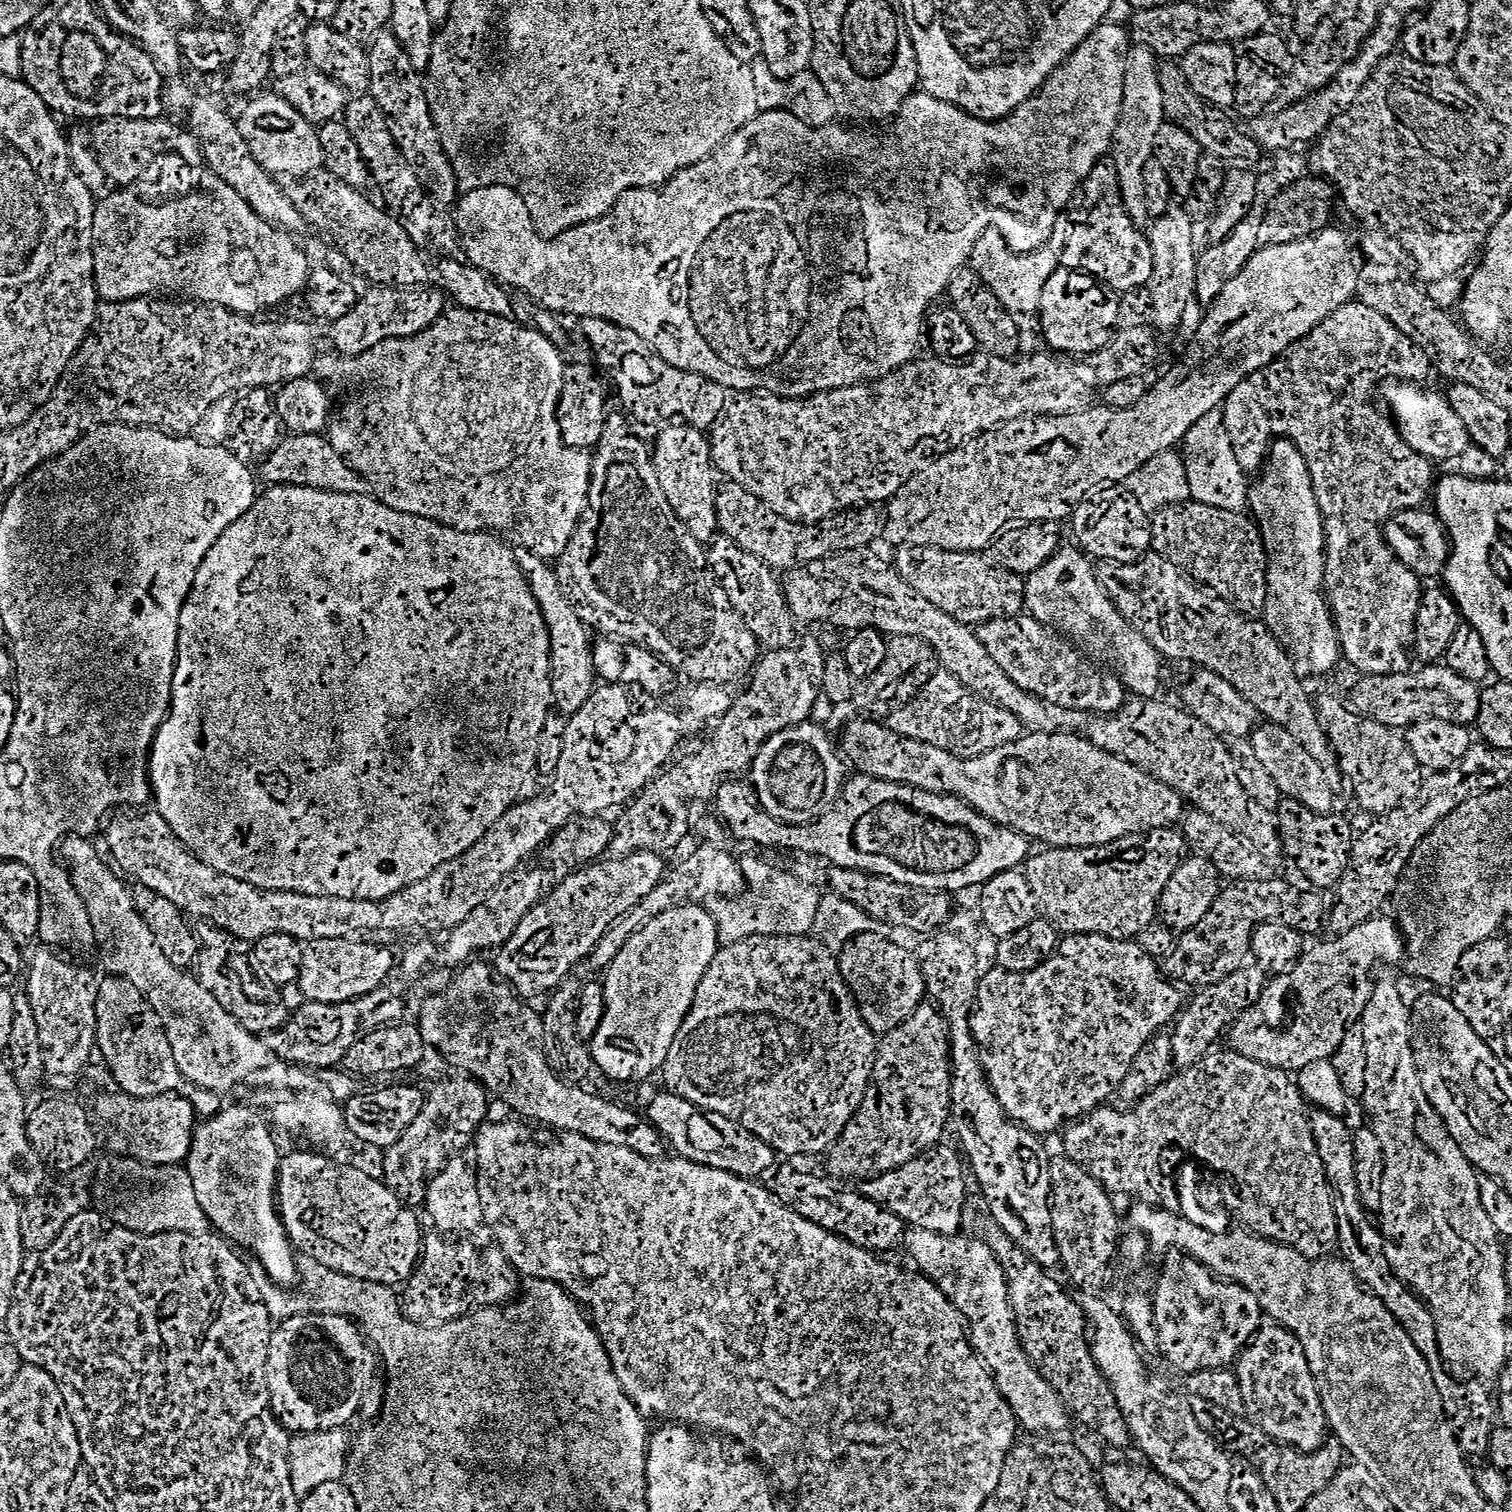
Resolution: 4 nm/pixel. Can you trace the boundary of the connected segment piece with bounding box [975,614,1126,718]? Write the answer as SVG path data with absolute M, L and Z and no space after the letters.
M1029 614L991 620L979 625L975 629L975 634L982 642L982 646L986 646L990 658L994 658L994 662L998 662L998 666L1002 666L1002 670L1006 670L1006 674L1010 674L1010 678L1014 678L1014 682L1022 686L1022 690L1038 697L1053 709L1065 708L1068 712L1089 712L1089 717L1103 718L1111 716L1126 703L1124 683L1115 671L1097 666L1085 657L1080 648L1073 646L1056 630L1039 624Z

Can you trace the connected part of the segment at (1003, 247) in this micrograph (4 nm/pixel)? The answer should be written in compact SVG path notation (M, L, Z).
M996 226L989 228L982 238L978 238L978 242L974 242L970 266L1013 317L1035 317L1040 311L1042 290L1046 290L1046 282L1050 282L1058 267L1054 254L1050 250L1015 252L1008 245L1005 233L998 229Z

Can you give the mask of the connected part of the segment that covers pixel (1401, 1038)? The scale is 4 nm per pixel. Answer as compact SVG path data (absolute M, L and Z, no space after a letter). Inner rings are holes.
M1377 983L1364 1011L1362 1023L1366 1044L1366 1090L1362 1105L1372 1119L1370 1127L1378 1142L1382 1142L1382 1154L1386 1158L1386 1174L1382 1178L1382 1206L1378 1213L1378 1227L1385 1239L1386 1258L1396 1279L1401 1280L1430 1309L1436 1323L1440 1356L1445 1365L1453 1369L1469 1368L1476 1375L1473 1377L1484 1382L1495 1381L1510 1364L1510 1286L1504 1277L1505 1245L1502 1237L1494 1230L1494 1222L1490 1222L1486 1210L1482 1210L1482 1194L1478 1194L1481 1173L1466 1158L1456 1139L1448 1133L1444 1120L1426 1098L1420 1068L1416 1064L1412 1032L1414 1012L1410 1004L1408 1008L1398 985Z

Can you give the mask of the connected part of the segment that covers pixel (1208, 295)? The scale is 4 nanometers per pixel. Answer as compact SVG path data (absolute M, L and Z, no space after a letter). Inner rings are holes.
M1300 154L1281 155L1277 159L1280 161L1269 172L1261 171L1259 173L1254 194L1254 206L1250 206L1250 214L1246 214L1246 218L1242 218L1242 223L1234 229L1234 234L1230 234L1230 238L1213 243L1208 246L1212 248L1206 249L1205 252L1203 249L1199 253L1194 277L1196 282L1195 303L1197 305L1211 306L1215 304L1216 299L1222 294L1222 290L1226 290L1226 286L1230 286L1230 282L1234 282L1234 278L1238 278L1238 274L1242 274L1246 262L1250 262L1250 258L1254 258L1254 254L1260 251L1262 245L1258 233L1262 230L1262 222L1266 219L1266 210L1270 210L1274 198L1278 198L1278 194L1282 190L1286 190L1297 180L1305 179L1304 160L1296 155Z

